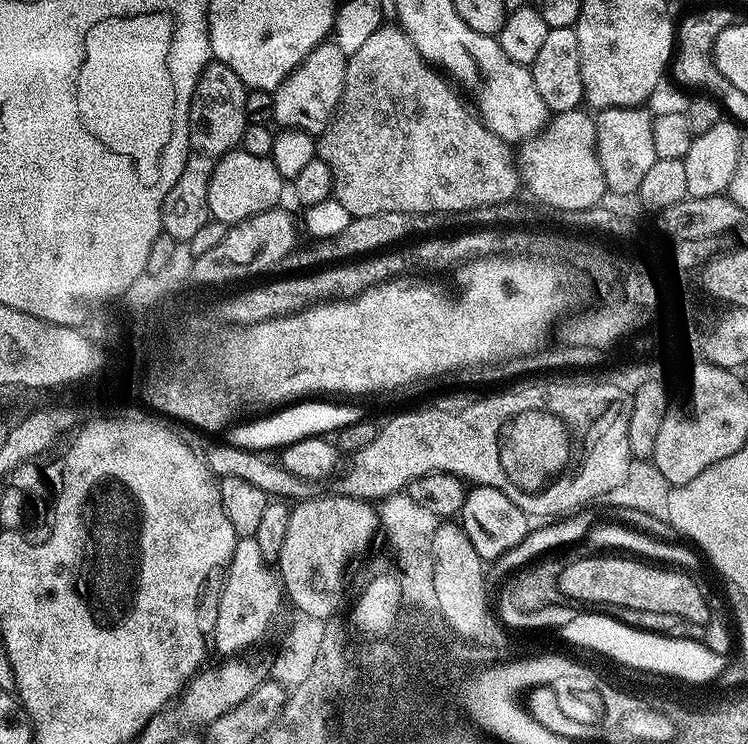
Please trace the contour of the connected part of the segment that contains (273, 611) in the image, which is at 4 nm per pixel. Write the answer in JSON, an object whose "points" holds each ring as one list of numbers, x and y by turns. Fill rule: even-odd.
{"points":[[254,538,237,539,236,549,228,563,224,586,220,593,218,622,214,626,211,639,214,648,220,652,239,654,242,646,256,640,265,632,266,624,276,624,280,612,280,600,285,595,276,585,281,582,279,575,270,565,269,557,264,556]]}

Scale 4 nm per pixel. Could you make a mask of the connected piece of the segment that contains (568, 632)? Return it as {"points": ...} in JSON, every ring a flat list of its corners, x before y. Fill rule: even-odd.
{"points":[[588,610,588,613,586,614,578,614,570,619,564,626,564,638,568,643,602,654,610,658,612,661,634,670,672,676,690,684,704,684,710,682,716,679,725,668,725,672,727,671,728,662,726,666,726,661,728,660,725,655,714,652,714,650,708,648,703,642,690,636,685,636,685,638,678,637,680,636,674,634,664,635,657,632,640,630,636,627,622,623,622,621,618,621,618,619,598,610]]}

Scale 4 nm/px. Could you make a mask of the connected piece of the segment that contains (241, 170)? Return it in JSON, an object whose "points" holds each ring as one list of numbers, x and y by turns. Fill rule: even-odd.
{"points":[[233,150,227,152,214,166,208,191,208,214,220,224,231,226,277,207,283,192,286,192,286,182,269,157]]}

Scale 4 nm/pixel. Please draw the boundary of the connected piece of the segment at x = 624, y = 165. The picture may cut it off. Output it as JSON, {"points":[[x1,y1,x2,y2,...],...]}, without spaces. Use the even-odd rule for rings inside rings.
{"points":[[647,107,638,108,601,108,595,113,596,149,600,151,600,161,608,192,630,194,642,186,642,178,654,166,654,116]]}

